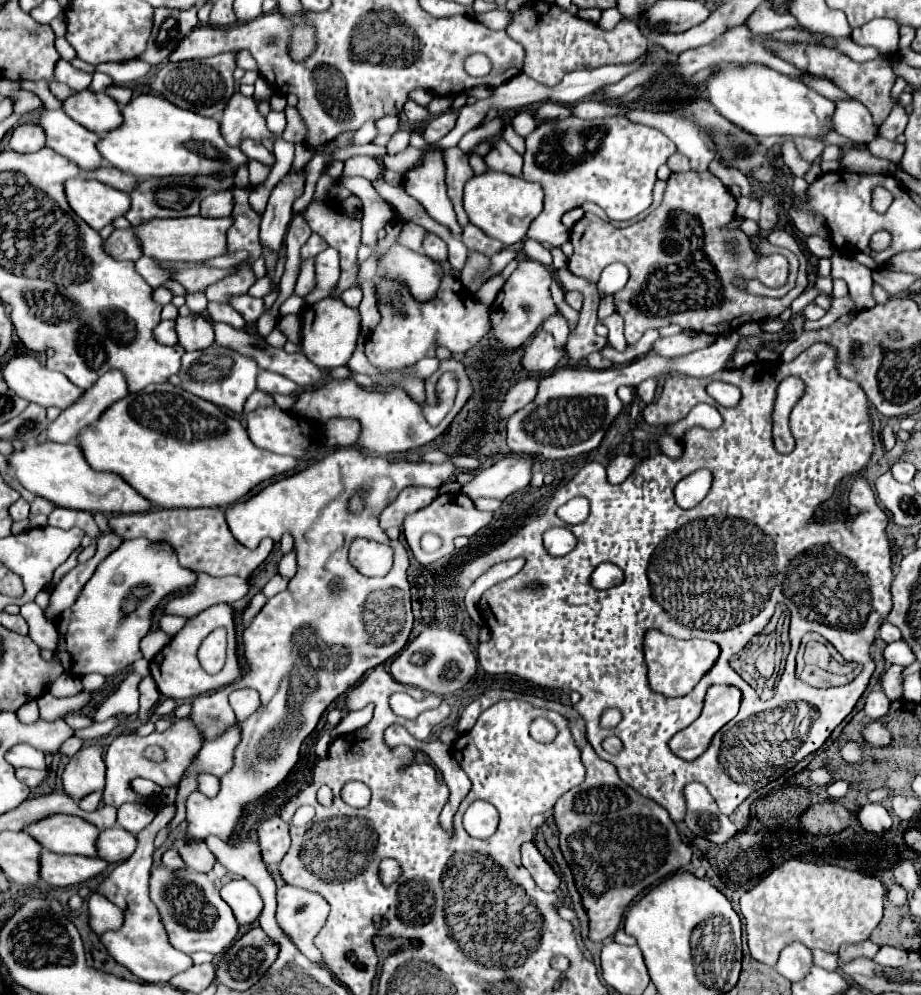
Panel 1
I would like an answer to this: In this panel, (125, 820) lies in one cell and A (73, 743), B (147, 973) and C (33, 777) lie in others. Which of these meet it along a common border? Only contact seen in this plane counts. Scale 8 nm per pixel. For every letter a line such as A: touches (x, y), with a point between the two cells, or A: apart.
A: apart
B: touches (147, 826)
C: apart

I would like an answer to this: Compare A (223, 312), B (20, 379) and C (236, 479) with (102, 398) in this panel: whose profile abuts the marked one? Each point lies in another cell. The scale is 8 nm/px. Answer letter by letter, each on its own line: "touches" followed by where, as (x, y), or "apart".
A: apart
B: touches (76, 402)
C: touches (100, 416)

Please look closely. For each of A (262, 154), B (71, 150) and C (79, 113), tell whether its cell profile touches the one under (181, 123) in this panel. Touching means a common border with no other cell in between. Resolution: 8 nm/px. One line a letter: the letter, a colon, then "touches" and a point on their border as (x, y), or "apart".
A: touches (244, 153)
B: touches (98, 150)
C: touches (119, 126)

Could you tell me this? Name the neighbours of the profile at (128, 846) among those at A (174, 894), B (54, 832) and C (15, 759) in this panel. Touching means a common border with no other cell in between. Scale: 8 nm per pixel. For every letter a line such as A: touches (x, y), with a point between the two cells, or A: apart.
A: apart
B: touches (96, 843)
C: apart

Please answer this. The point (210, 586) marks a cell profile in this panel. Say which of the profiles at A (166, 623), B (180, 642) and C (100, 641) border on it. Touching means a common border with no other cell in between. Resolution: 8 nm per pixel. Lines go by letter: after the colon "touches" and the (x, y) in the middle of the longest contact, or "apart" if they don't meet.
A: touches (178, 614)
B: touches (210, 606)
C: touches (194, 583)

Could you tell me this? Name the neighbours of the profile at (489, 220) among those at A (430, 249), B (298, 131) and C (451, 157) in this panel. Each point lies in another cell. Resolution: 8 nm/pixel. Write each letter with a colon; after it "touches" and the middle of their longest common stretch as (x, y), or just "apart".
A: apart
B: apart
C: touches (463, 196)

